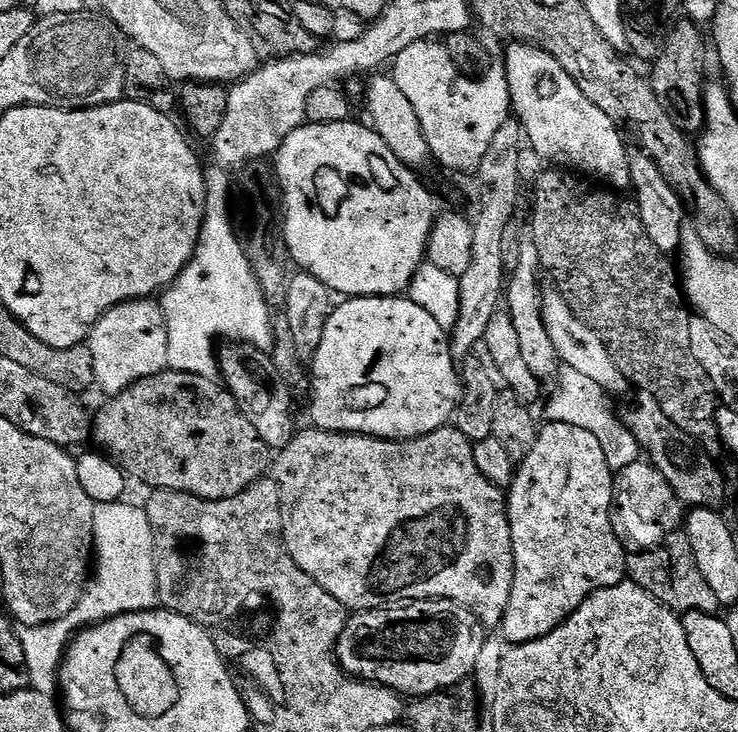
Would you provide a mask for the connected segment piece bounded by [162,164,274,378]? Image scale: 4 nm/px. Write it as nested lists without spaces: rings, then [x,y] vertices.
[[[208,164],[204,167],[204,185],[206,186],[206,219],[202,226],[202,234],[198,238],[198,246],[194,250],[194,254],[190,258],[188,265],[182,270],[182,274],[175,280],[172,285],[164,289],[162,293],[162,307],[164,309],[164,317],[166,318],[166,330],[168,331],[168,368],[173,372],[189,372],[190,374],[198,374],[209,378],[215,377],[218,372],[218,348],[212,345],[216,339],[221,336],[224,342],[239,342],[242,344],[253,344],[256,348],[265,350],[271,349],[274,343],[274,316],[273,309],[269,308],[266,298],[262,294],[262,290],[258,286],[258,278],[254,274],[254,270],[250,266],[250,262],[246,258],[244,248],[240,244],[239,235],[234,227],[233,213],[228,213],[230,208],[230,178],[227,169],[221,168],[217,164]]]

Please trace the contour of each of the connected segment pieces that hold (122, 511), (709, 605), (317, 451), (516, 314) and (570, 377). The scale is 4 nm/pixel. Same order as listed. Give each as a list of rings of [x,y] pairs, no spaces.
[[[128,503],[97,504],[94,510],[94,578],[89,579],[78,606],[58,622],[19,629],[22,650],[26,650],[28,683],[34,690],[38,690],[38,694],[50,697],[57,695],[60,664],[77,632],[83,632],[91,625],[101,624],[104,620],[127,612],[150,612],[157,607],[152,527],[147,511]]]
[[[683,531],[670,534],[654,548],[636,550],[627,557],[626,576],[629,581],[642,590],[646,590],[658,602],[665,604],[677,614],[685,612],[711,612],[721,611],[721,604],[710,590],[710,582],[702,578],[702,570],[698,570],[698,562],[694,562],[694,550],[690,546],[687,535]]]
[[[315,426],[297,431],[284,448],[275,453],[270,469],[280,491],[280,509],[284,527],[284,545],[290,558],[322,590],[334,594],[342,606],[353,613],[369,612],[371,608],[387,608],[401,602],[417,600],[453,600],[466,606],[483,622],[485,629],[496,630],[503,625],[506,606],[510,606],[510,590],[514,586],[514,550],[508,521],[508,501],[505,489],[486,482],[474,462],[473,441],[466,438],[455,426],[445,426],[413,440],[383,440],[377,436],[355,436],[352,432],[327,432]]]
[[[531,242],[521,243],[519,248],[518,266],[512,270],[506,286],[506,306],[509,316],[514,322],[514,328],[518,334],[518,342],[521,345],[522,358],[526,366],[530,368],[537,380],[547,381],[547,376],[555,377],[558,372],[557,351],[546,333],[543,315],[543,289],[538,284],[538,276],[541,276],[540,259],[537,247]]]
[[[561,367],[558,372],[560,389],[552,396],[548,404],[547,419],[553,424],[566,422],[570,426],[582,426],[582,430],[590,430],[598,442],[602,442],[602,454],[606,454],[606,462],[611,466],[613,473],[621,472],[626,466],[637,463],[641,459],[642,449],[636,443],[634,434],[625,426],[619,415],[612,413],[612,404],[609,393],[602,390],[590,378],[578,374],[578,370]]]

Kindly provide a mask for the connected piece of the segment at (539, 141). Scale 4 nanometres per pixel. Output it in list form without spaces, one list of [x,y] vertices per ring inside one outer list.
[[[512,42],[507,48],[508,57],[503,57],[502,63],[510,86],[512,112],[524,129],[531,148],[538,150],[549,165],[595,178],[616,190],[627,189],[630,185],[630,152],[624,149],[618,125],[578,90],[578,82],[562,70],[558,58],[531,44]]]

